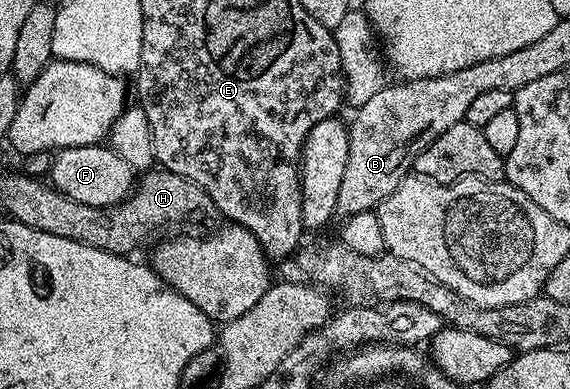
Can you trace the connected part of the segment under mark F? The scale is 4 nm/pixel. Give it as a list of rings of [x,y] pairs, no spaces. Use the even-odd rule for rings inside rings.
[[[85,144],[84,146],[55,151],[48,173],[48,180],[60,194],[64,194],[76,202],[84,202],[84,206],[107,208],[113,204],[119,204],[121,200],[125,200],[134,191],[136,187],[136,169],[124,158],[120,158],[120,154],[109,146]]]

